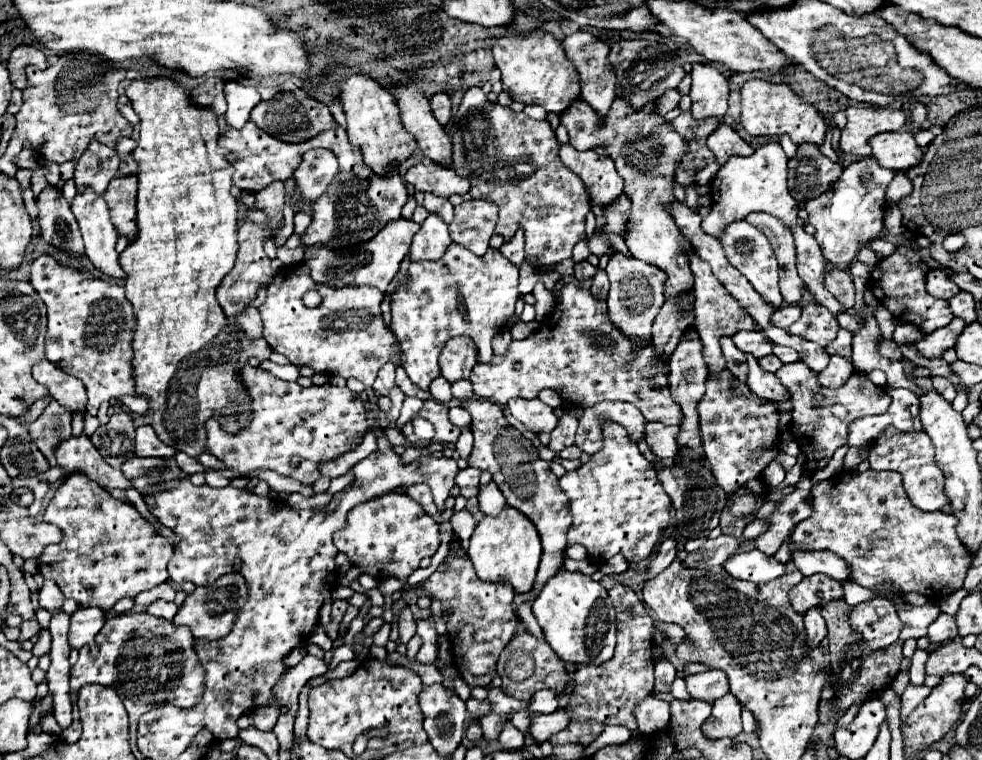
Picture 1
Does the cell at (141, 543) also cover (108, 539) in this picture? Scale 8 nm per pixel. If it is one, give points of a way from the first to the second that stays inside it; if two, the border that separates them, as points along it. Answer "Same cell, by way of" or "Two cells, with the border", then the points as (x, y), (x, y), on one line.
Same cell, by way of (124, 545)

